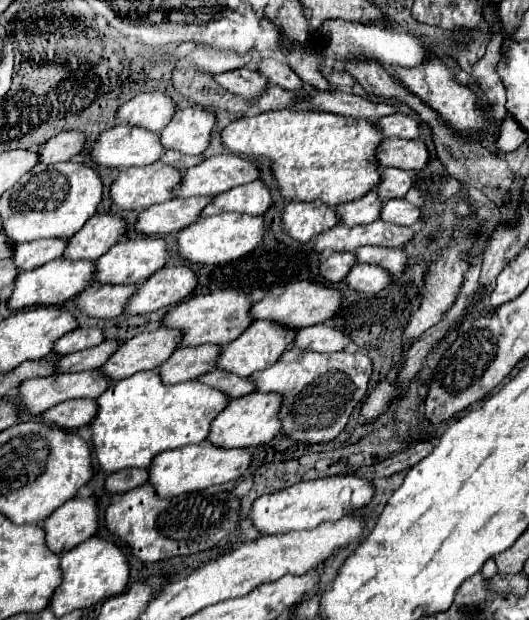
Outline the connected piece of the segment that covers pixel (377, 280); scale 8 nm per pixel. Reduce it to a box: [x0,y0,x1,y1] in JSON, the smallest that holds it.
[346,264,394,292]

